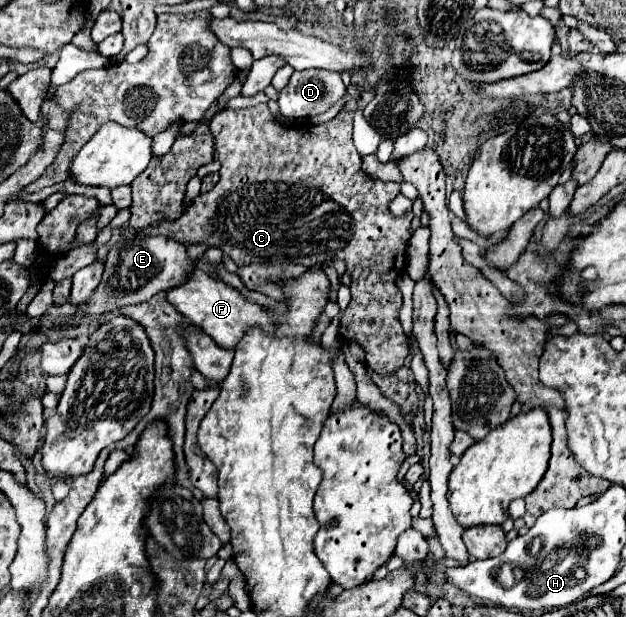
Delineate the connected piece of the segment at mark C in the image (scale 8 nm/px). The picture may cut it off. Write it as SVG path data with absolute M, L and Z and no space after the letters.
M266 104L246 110L220 110L210 120L216 150L215 159L222 164L220 180L210 192L200 192L184 214L176 220L162 218L148 230L134 230L134 236L166 236L184 246L200 244L216 246L222 254L230 256L238 266L246 264L304 264L312 266L326 258L342 260L350 272L352 300L340 314L342 342L356 342L366 352L366 366L378 374L394 374L404 366L408 346L404 342L398 312L402 308L402 294L396 286L398 272L406 264L408 228L414 214L396 218L390 214L388 204L400 192L398 182L380 182L370 178L360 168L360 154L352 142L352 112L342 112L326 124L312 126L280 126L274 122Z

